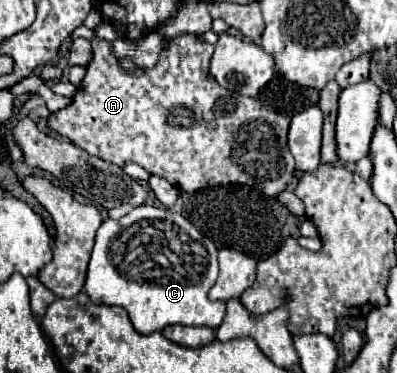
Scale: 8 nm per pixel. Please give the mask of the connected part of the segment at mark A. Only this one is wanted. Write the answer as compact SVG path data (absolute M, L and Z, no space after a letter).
M184 33L184 35L178 35L174 39L168 39L166 47L160 51L160 59L154 67L140 67L140 71L126 71L120 67L118 63L118 57L114 55L112 51L112 43L106 41L106 39L98 39L94 37L92 39L92 49L94 49L94 57L92 61L88 63L86 67L86 77L82 79L82 83L78 85L78 91L76 95L72 97L72 103L64 109L60 109L58 113L52 113L50 119L48 119L48 127L58 131L60 135L68 137L74 145L82 147L84 151L88 151L90 155L96 155L104 161L110 161L110 163L116 163L116 165L124 165L126 161L134 161L138 163L140 167L144 167L150 175L160 175L164 177L168 183L172 183L178 191L184 191L184 193L194 193L198 189L204 189L204 187L214 187L214 185L230 185L230 183L242 183L242 185L254 185L258 183L258 171L260 171L260 159L264 159L266 153L272 153L268 155L268 159L264 159L264 189L260 193L268 195L268 197L276 197L278 193L282 193L288 183L292 181L294 177L294 159L288 151L288 143L286 143L286 137L288 137L288 117L282 117L282 115L276 115L274 111L270 109L264 109L264 105L258 101L258 99L252 99L252 97L244 97L240 93L232 93L224 87L220 87L210 75L208 75L208 59L212 59L212 51L214 47L210 43L206 43L200 35L192 35L192 33Z

